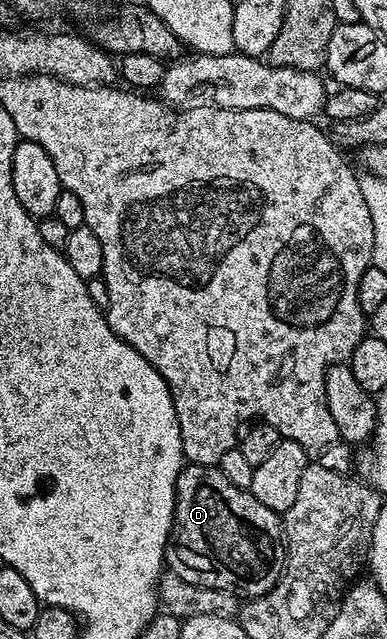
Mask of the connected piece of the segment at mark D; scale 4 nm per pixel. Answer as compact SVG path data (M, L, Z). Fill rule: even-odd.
M182 465L177 477L173 529L165 547L165 561L172 573L187 580L187 584L232 590L238 596L260 596L276 588L285 570L285 551L282 515L267 508L267 504L259 504L248 489L231 484L218 467Z

